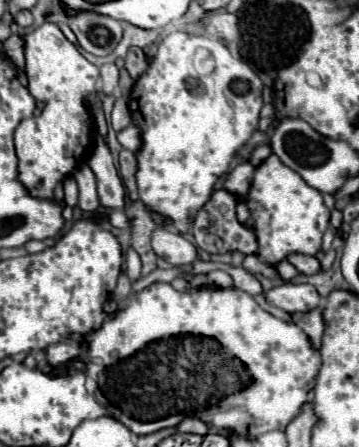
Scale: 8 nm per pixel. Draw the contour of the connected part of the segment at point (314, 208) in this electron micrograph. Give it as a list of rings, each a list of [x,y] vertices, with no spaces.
[[[271,154],[255,170],[253,186],[247,194],[245,204],[251,212],[253,232],[259,244],[257,254],[245,256],[241,264],[241,268],[245,268],[247,272],[275,280],[279,278],[275,266],[289,254],[317,254],[317,250],[321,248],[323,232],[329,226],[329,208],[325,206],[321,192],[307,186],[307,182],[303,182],[297,172],[283,166],[275,154]]]

